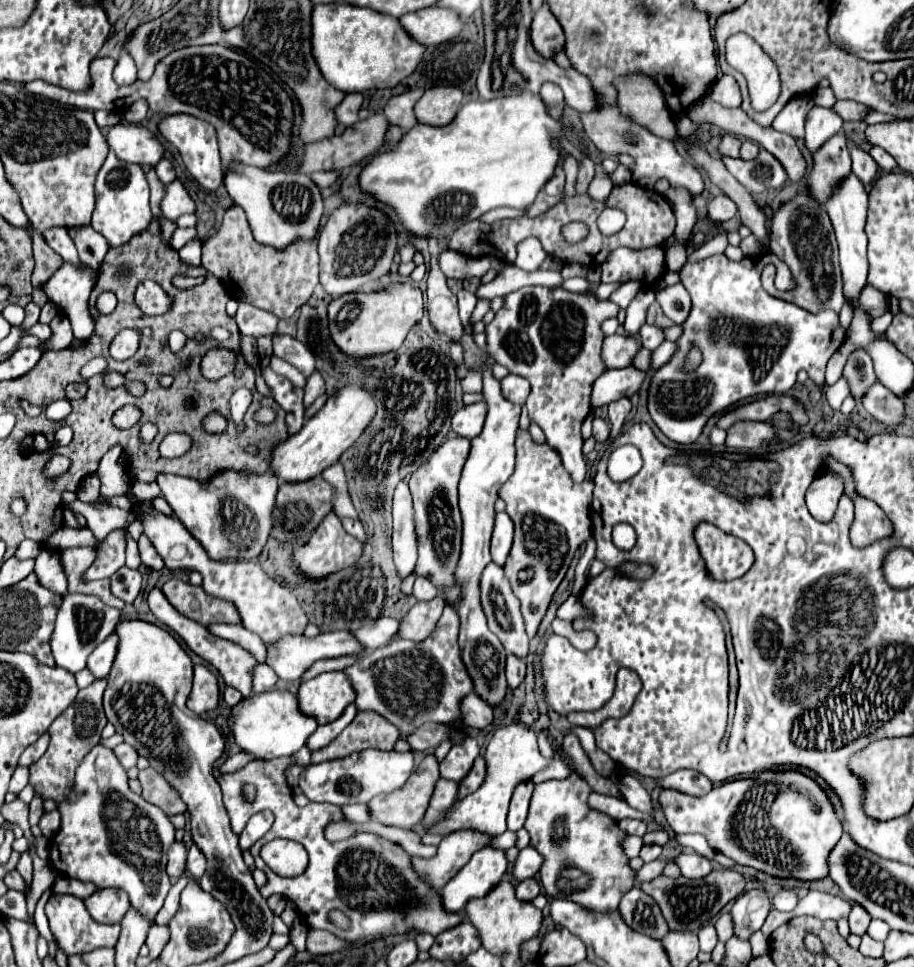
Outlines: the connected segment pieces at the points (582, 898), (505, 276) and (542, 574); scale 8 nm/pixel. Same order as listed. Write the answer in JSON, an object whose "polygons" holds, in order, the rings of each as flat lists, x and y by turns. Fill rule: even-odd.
{"polygons":[[[575,772,565,778,565,780,547,780,547,782,541,782,535,786,535,792,533,792,533,798,531,798,531,808,529,808,529,816,525,820,525,828,531,836,531,846,537,848,543,856,545,856,545,862,541,866,541,886,545,888,545,894,549,898,565,898,565,900,571,900,579,906,583,906,585,910,589,912,597,912,597,914,611,914,617,910,621,898,625,892,629,892,633,886,635,886,635,870,629,866,629,856,623,852,623,840,627,838,627,832,619,828,617,820,599,812,599,810,593,810,587,806,587,796,589,796,591,788,587,786,587,782,583,782],[557,820,563,820,563,826,565,826,565,836,561,840,555,838,555,822],[567,868,577,868,581,870,585,876,587,876,587,884,571,884,569,888,559,888,559,880,563,876,563,872]],[[505,264,503,270,497,274,495,280,483,284,477,290,477,298,495,298,495,296,505,296,511,294,523,286,533,286,533,284,545,284,545,286,557,286,561,284,563,278,559,272,543,272,543,270,535,270,535,272,525,272,513,264]],[[517,432,517,464,513,476,501,486,499,496,507,502,507,512,515,522,515,540,503,566,515,596,521,600,521,612,527,634,533,638,553,600,555,590,567,574,577,548,592,536,591,502,594,483,571,480,561,458,547,444,535,444,529,432]]]}

